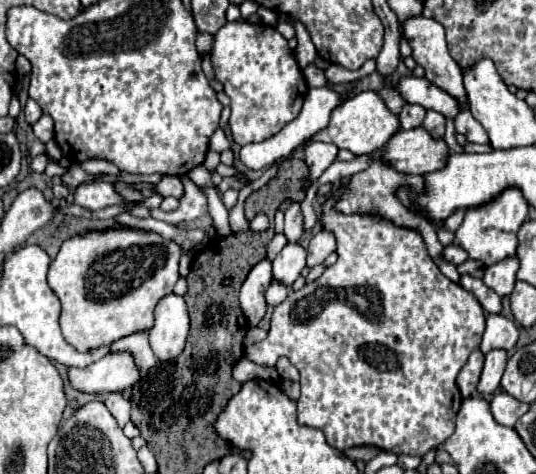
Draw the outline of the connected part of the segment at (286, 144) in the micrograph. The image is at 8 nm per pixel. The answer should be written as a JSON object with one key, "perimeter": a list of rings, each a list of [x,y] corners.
{"perimeter":[[[311,88],[311,90],[307,92],[305,104],[303,104],[303,108],[301,108],[301,114],[299,114],[295,120],[291,120],[291,122],[289,122],[279,134],[275,134],[273,138],[267,138],[265,142],[257,142],[257,144],[243,146],[241,152],[239,152],[239,158],[241,158],[241,160],[245,162],[245,166],[251,168],[251,170],[261,170],[261,168],[271,166],[271,164],[275,164],[275,162],[279,162],[279,160],[289,158],[289,156],[293,154],[293,150],[297,150],[299,144],[301,144],[305,138],[313,136],[315,132],[323,130],[323,128],[329,124],[331,110],[337,108],[337,106],[341,104],[341,100],[343,100],[343,98],[341,98],[337,92],[333,92],[331,88]]]}

